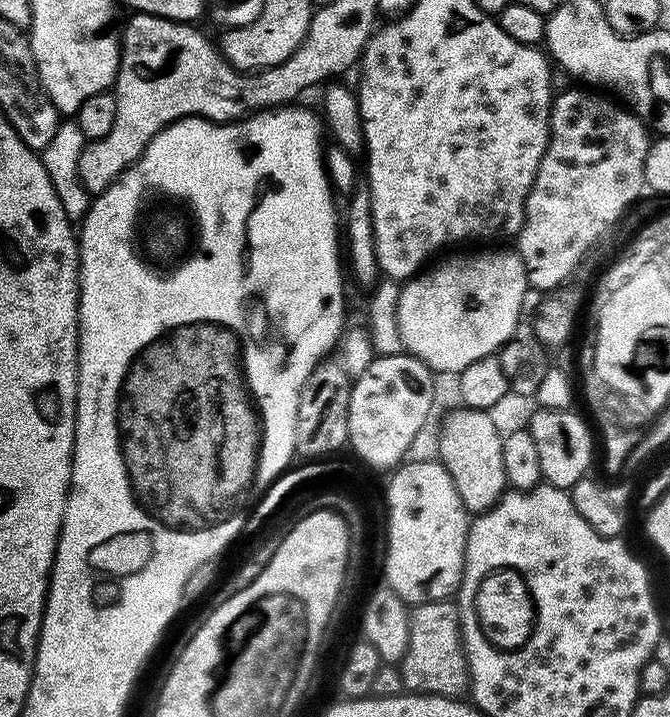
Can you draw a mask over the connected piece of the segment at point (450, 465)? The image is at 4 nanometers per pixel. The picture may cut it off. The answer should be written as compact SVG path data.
M456 406L456 409L439 425L440 457L469 514L490 510L506 491L508 479L502 470L502 428L491 420L487 411L479 408Z

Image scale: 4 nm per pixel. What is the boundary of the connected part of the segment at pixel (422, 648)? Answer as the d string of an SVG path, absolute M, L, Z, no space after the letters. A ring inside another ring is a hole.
M451 599L431 600L411 609L410 642L398 667L409 693L460 698L469 691L468 663L460 637L460 609Z

